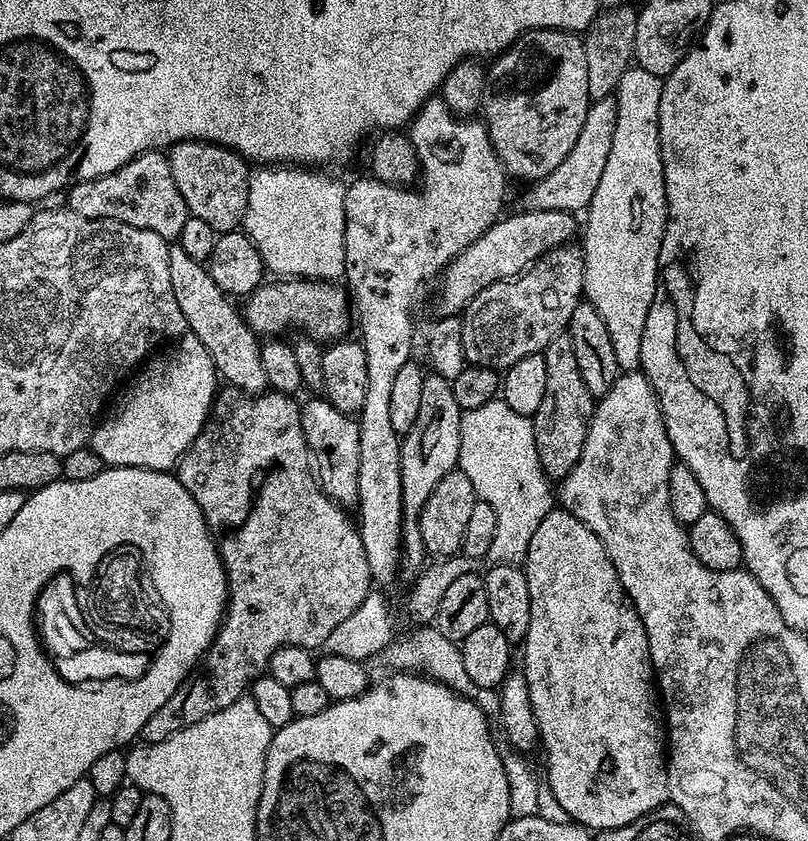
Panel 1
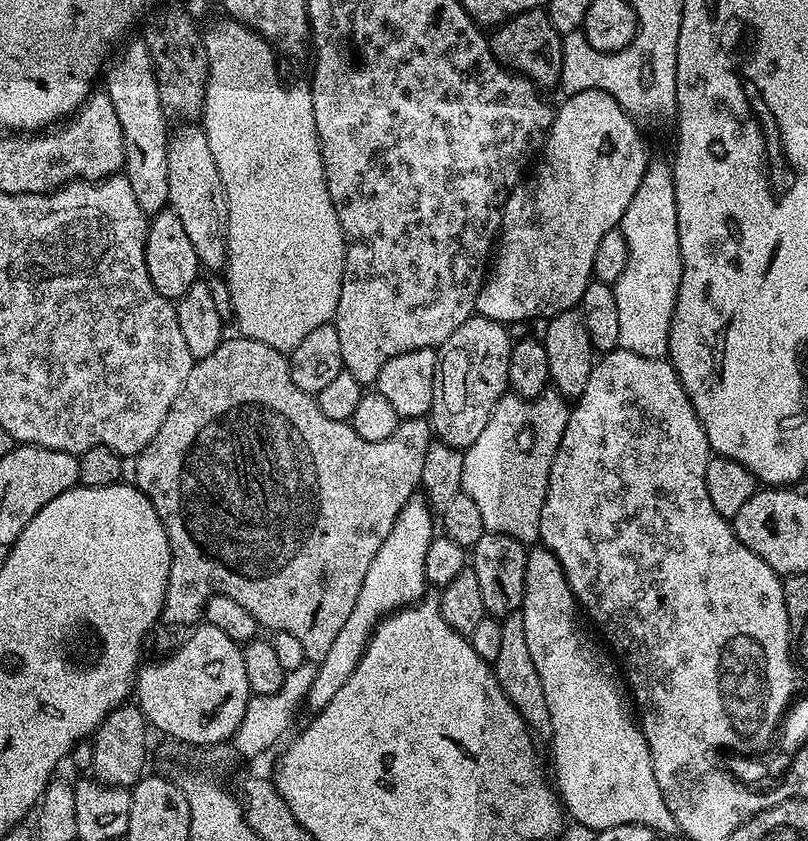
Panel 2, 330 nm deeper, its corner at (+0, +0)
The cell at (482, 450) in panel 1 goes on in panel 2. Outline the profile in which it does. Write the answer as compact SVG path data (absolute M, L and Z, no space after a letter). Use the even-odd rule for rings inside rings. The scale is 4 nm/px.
M515 394L504 396L493 410L485 432L464 452L462 488L470 498L474 498L474 502L478 502L484 527L489 532L510 534L525 542L540 540L540 519L544 500L548 497L548 475L552 473L552 463L557 450L560 449L560 440L568 428L570 415L569 405L564 405L565 401L559 395L550 396L537 400L525 400L524 397Z

